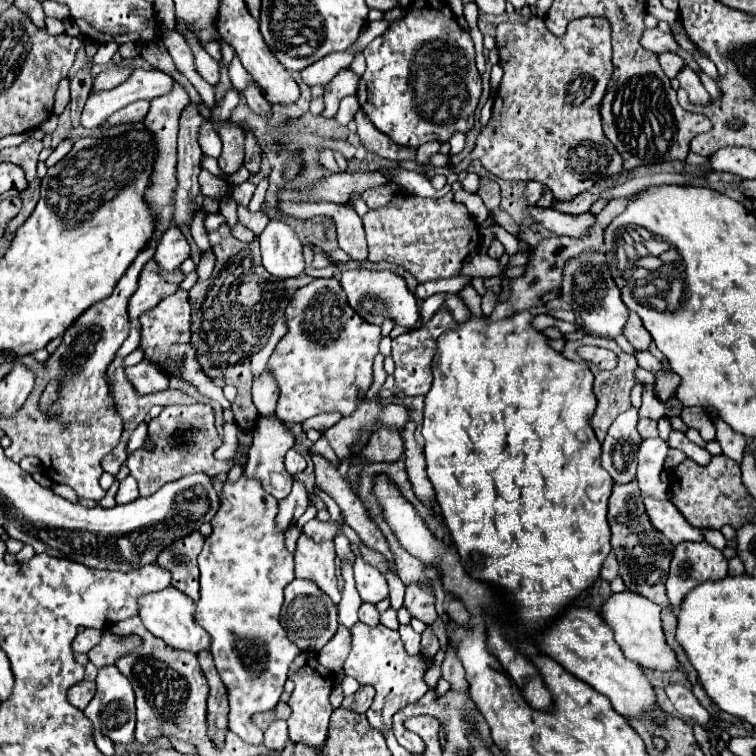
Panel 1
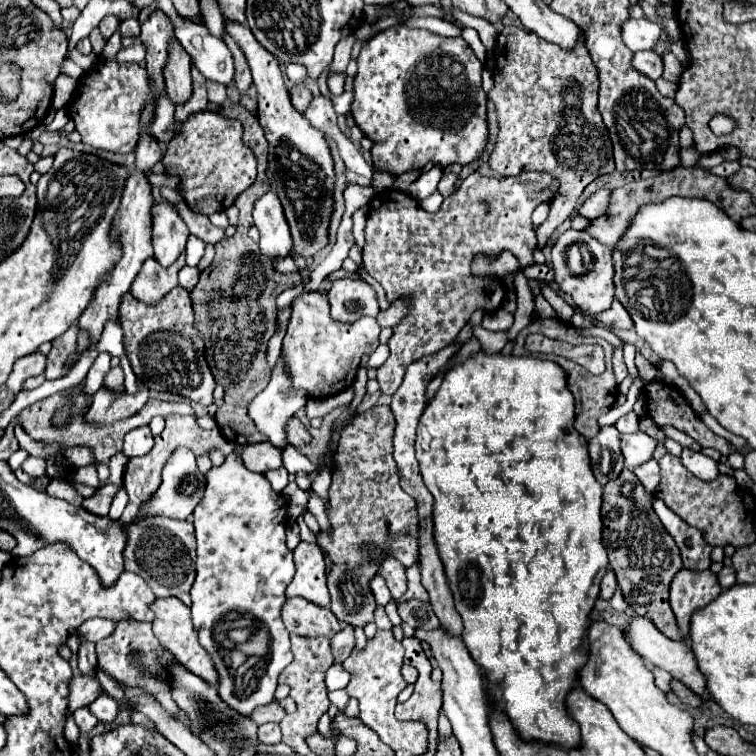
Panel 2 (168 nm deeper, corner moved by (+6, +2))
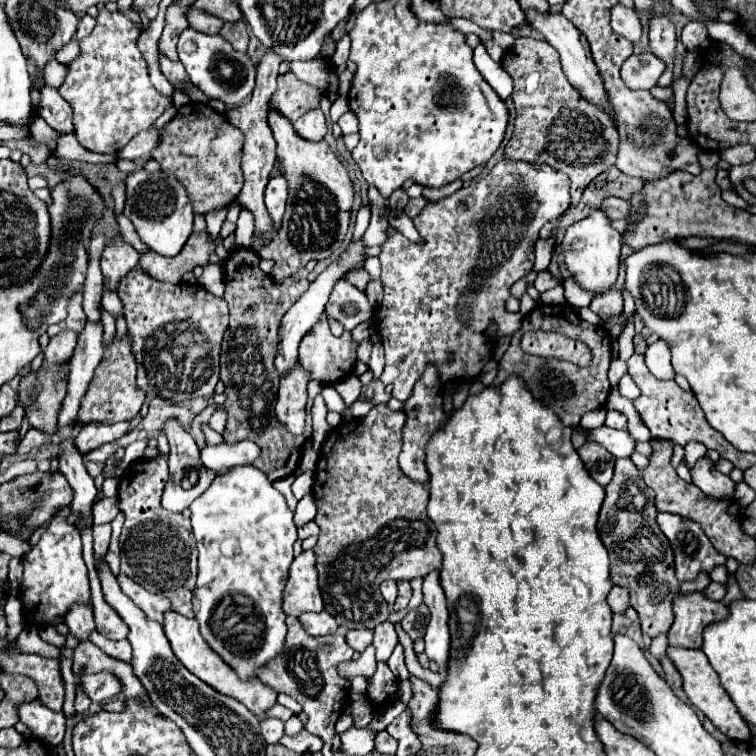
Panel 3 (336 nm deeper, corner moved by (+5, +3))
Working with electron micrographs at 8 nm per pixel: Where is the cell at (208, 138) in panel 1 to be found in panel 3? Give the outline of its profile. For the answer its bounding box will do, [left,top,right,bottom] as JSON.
[59,10,173,154]

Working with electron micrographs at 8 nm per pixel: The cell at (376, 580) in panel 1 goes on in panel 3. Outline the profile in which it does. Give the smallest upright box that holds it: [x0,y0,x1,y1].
[381,580,397,606]

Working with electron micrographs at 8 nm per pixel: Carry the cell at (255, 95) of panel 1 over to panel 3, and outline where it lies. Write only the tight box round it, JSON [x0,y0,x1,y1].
[221,20,249,50]

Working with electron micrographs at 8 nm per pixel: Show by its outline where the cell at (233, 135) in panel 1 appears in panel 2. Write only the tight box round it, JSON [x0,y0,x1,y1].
[162,111,256,215]

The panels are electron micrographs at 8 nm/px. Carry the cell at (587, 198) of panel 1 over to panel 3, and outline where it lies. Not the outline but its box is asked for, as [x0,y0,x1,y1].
[601,198,631,220]

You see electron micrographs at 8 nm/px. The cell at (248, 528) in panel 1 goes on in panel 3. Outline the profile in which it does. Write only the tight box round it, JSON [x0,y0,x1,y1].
[191,466,297,680]

